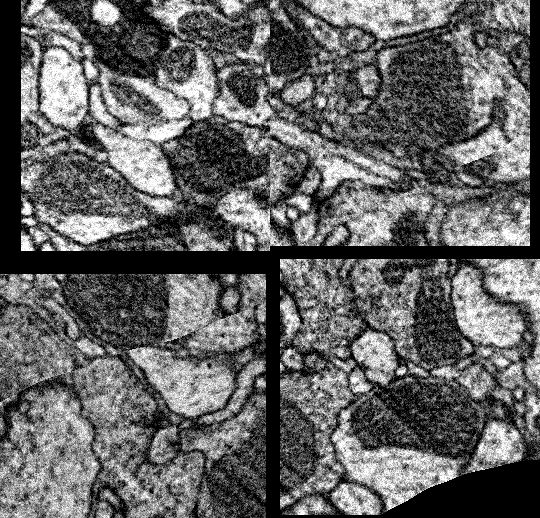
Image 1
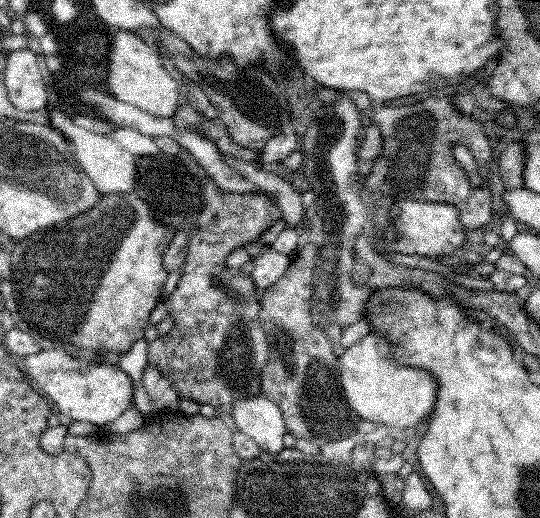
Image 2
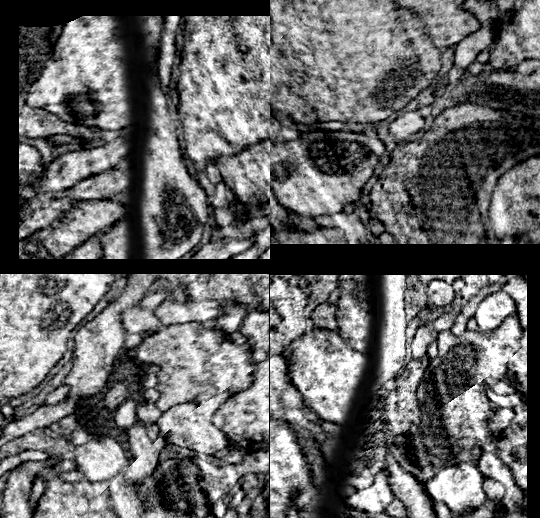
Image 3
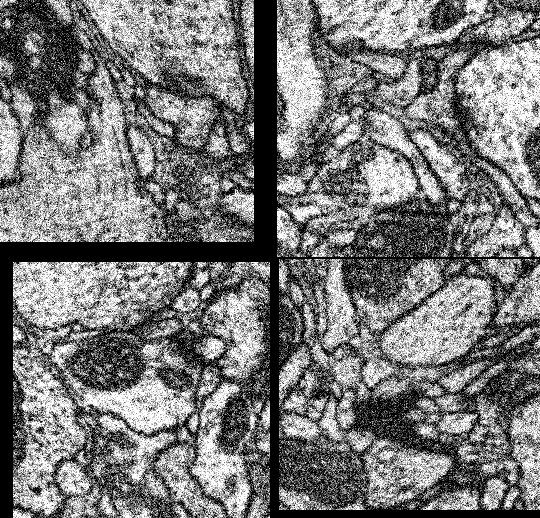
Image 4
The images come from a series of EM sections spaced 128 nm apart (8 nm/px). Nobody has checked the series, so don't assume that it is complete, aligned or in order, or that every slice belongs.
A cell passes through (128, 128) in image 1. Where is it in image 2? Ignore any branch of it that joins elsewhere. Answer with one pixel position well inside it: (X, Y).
(131, 141)

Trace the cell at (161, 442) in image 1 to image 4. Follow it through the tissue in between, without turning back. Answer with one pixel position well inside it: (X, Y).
(71, 480)

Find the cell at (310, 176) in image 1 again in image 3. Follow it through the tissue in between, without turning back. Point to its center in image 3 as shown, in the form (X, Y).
(439, 294)

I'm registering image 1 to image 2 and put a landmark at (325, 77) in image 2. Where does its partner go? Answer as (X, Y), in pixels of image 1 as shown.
(338, 10)

